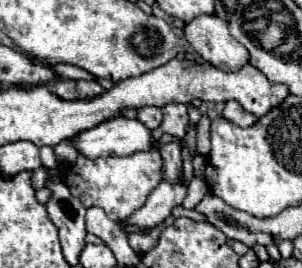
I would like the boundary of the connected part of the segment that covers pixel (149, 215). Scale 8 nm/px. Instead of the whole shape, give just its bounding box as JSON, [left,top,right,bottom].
[124,177,188,231]

